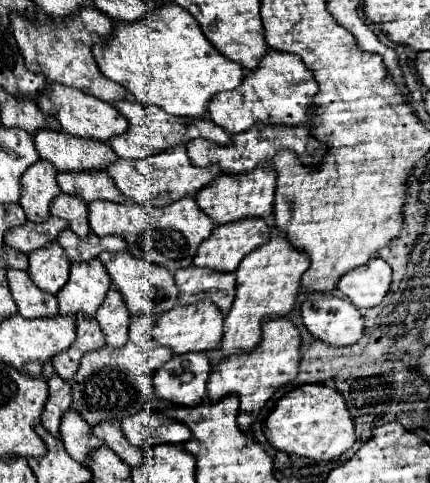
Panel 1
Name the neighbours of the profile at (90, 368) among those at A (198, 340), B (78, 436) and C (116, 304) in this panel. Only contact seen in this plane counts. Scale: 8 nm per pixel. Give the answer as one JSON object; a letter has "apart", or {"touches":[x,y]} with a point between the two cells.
{"A":{"touches":[158,341]},"B":{"touches":[81,417]},"C":{"touches":[125,342]}}

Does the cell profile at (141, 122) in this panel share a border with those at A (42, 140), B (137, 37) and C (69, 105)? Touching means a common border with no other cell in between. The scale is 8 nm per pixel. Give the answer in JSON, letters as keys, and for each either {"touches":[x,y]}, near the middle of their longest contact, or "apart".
{"A":{"touches":[113,150]},"B":{"touches":[167,112]},"C":{"touches":[124,118]}}

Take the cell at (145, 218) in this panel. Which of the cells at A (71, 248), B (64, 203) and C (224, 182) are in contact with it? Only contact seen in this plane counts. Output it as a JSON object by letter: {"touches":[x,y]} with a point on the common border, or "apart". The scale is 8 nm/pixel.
{"A":{"touches":[112,235]},"B":{"touches":[88,219]},"C":{"touches":[204,211]}}

